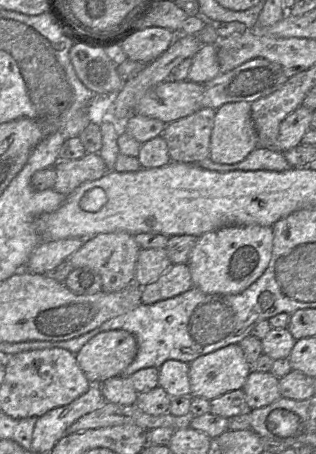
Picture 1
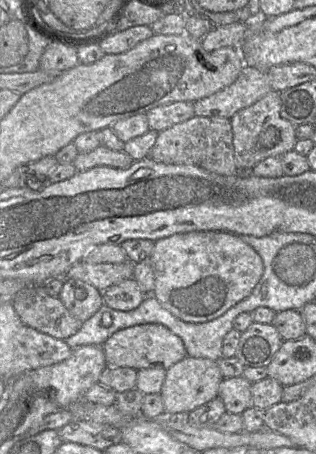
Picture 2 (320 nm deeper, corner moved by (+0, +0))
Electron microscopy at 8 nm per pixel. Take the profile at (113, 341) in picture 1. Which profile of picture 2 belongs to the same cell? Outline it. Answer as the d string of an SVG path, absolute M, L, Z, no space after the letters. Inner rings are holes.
M140 324L119 330L101 346L107 366L128 367L136 370L146 368L169 369L187 357L182 339L161 324Z

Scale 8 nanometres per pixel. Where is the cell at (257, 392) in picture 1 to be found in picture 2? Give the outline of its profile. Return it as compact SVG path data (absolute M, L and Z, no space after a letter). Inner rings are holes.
M243 376L222 380L218 397L223 401L227 412L242 414L252 406L251 386L252 383Z

